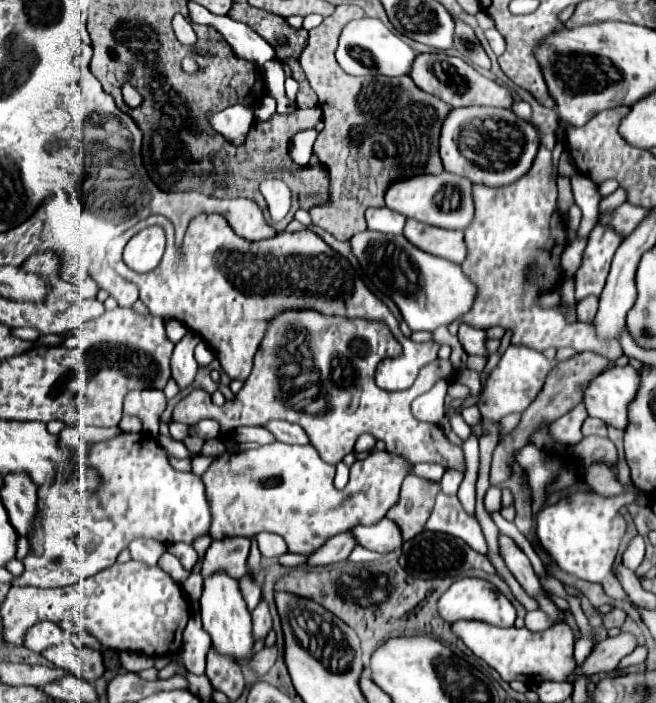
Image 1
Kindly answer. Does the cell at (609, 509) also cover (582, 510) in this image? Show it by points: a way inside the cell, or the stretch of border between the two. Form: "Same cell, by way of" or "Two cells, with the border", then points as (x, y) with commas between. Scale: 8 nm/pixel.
Same cell, by way of (602, 522)

